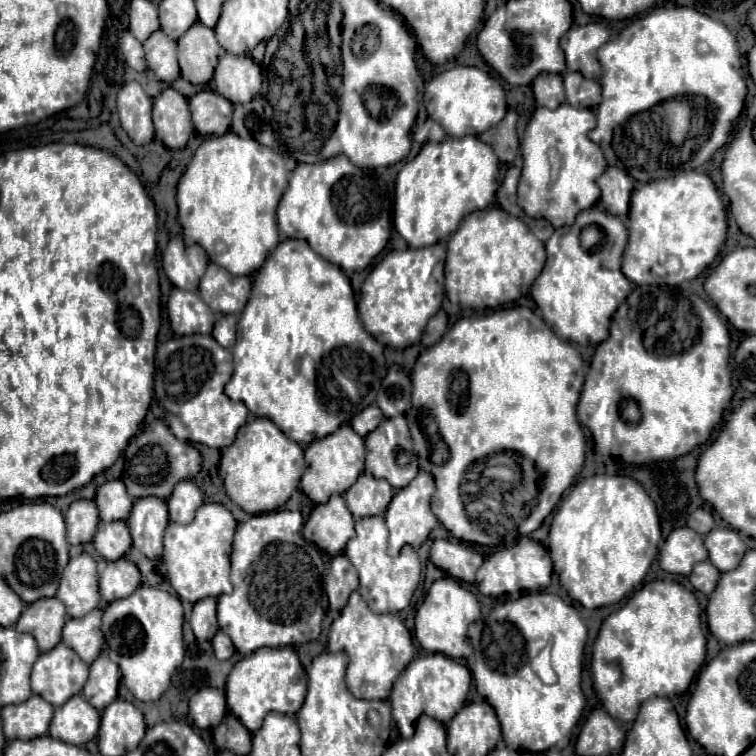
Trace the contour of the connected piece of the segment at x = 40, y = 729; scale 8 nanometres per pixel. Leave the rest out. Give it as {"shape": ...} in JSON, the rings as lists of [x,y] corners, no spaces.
{"shape":[[[33,695],[19,705],[5,705],[1,709],[1,717],[7,741],[41,737],[47,735],[47,725],[53,717],[53,705],[43,701],[39,695]]]}

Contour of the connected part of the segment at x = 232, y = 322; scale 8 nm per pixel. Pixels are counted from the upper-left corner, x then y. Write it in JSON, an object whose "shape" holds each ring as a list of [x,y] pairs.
{"shape":[[[219,315],[215,329],[213,329],[213,339],[225,347],[231,349],[235,345],[235,329],[237,329],[237,317],[235,315]]]}

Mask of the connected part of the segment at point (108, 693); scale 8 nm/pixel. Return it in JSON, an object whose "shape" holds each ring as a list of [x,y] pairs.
{"shape":[[[101,653],[93,663],[89,671],[89,679],[83,687],[83,697],[99,711],[103,711],[111,701],[117,699],[117,687],[121,681],[119,667]]]}

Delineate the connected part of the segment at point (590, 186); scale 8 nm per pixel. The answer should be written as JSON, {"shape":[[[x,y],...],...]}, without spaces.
{"shape":[[[569,103],[559,105],[555,111],[537,107],[521,141],[523,173],[519,181],[519,207],[533,219],[545,219],[553,227],[571,225],[575,215],[591,209],[599,201],[599,187],[595,179],[607,161],[597,143],[589,141],[587,133],[595,127],[597,119],[591,109],[577,109]]]}

